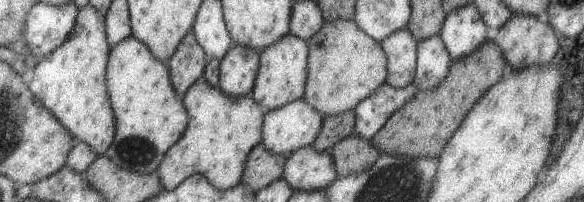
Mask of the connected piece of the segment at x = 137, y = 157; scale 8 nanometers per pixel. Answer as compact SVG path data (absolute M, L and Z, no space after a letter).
M131 35L112 46L106 82L116 117L116 134L104 155L117 167L130 172L157 172L167 150L182 138L188 126L184 101L171 83L167 64L158 60L142 41Z

